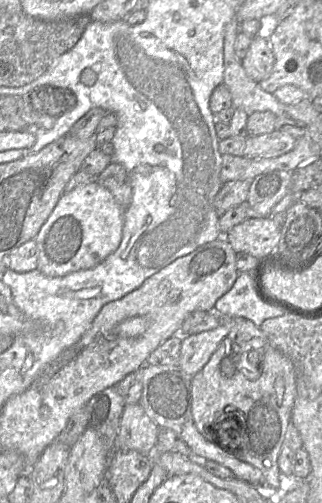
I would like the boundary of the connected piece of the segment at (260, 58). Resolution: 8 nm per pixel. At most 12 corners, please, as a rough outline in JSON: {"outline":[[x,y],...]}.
{"outline":[[256,35],[241,64],[259,83],[275,58],[269,40]]}

